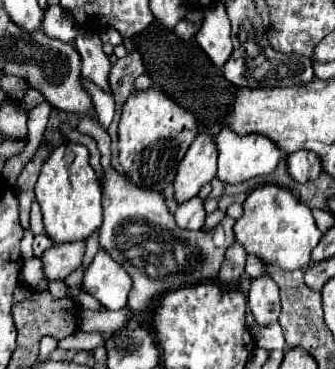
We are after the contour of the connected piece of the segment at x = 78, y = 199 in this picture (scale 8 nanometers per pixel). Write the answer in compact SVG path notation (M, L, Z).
M67 141L61 147L57 147L41 167L35 185L35 195L41 207L45 233L55 243L85 241L103 223L101 185L97 181L93 167L89 165L89 151L85 145Z

